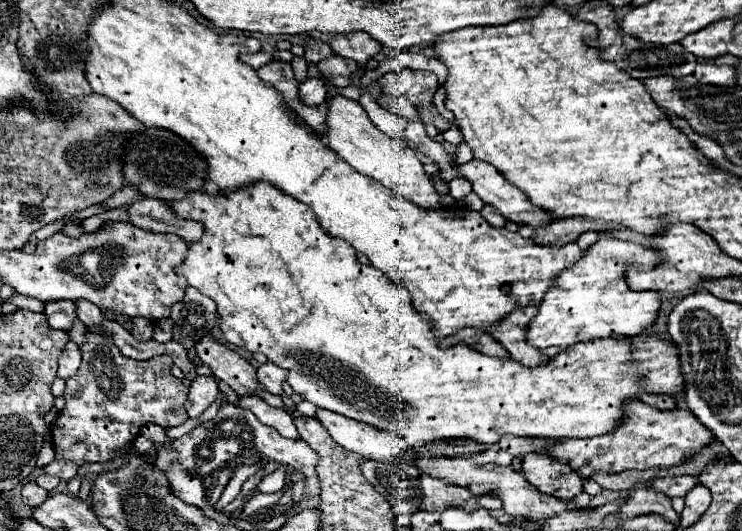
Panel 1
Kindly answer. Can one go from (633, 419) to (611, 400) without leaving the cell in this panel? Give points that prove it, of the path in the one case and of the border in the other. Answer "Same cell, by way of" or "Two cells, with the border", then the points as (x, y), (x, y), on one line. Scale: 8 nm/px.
Two cells, with the border (549, 441), (551, 439), (591, 438), (610, 433), (612, 430), (615, 430), (615, 427), (623, 418), (623, 403), (627, 400), (638, 398)

